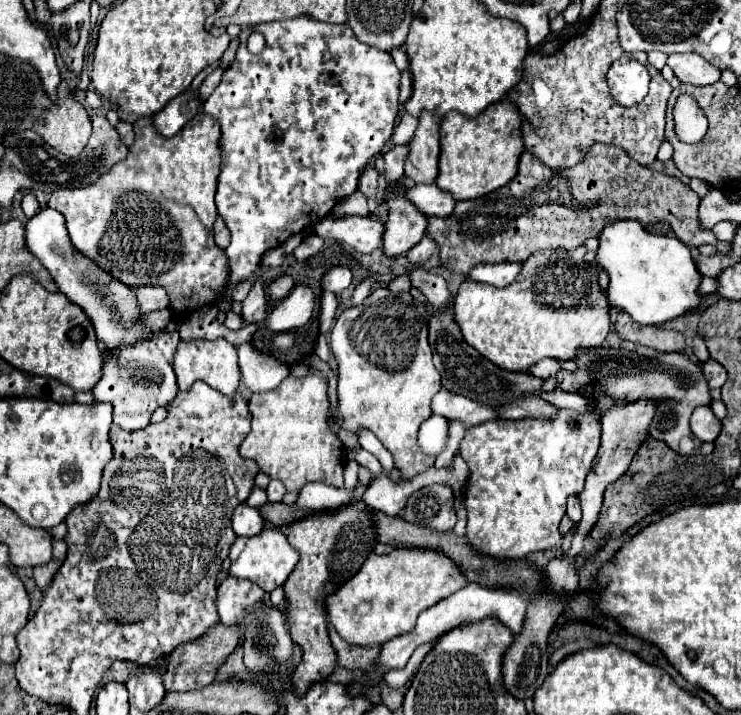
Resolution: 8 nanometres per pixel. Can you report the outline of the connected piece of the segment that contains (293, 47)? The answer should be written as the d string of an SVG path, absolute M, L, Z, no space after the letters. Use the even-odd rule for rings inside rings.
M298 16L292 20L268 22L268 24L254 26L254 28L248 28L248 26L242 28L240 46L238 46L234 64L224 72L222 84L218 84L218 88L212 92L212 96L202 106L204 114L212 116L222 128L222 138L220 138L222 164L220 164L220 176L218 176L218 188L216 188L216 206L218 206L218 214L224 218L224 222L232 234L232 242L226 248L226 256L230 262L230 284L236 284L240 280L250 278L260 268L262 256L268 250L278 248L292 234L298 234L304 228L312 228L316 222L320 222L334 208L336 202L344 200L346 196L350 196L358 190L360 174L370 164L370 160L382 150L382 146L390 140L390 136L394 132L394 122L396 122L396 116L400 112L398 94L400 94L400 70L396 68L392 56L388 52L382 52L374 46L362 44L360 40L356 40L356 36L354 36L352 28L348 28L348 24L330 24L330 30L328 30L328 22L312 20L310 16ZM252 30L262 32L266 38L266 50L262 54L256 54L256 56L252 56L246 50L246 40L248 40L248 34Z

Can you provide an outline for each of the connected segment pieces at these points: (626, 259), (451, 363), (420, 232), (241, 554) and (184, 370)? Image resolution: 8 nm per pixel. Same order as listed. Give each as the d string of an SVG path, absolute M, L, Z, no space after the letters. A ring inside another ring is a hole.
M616 220L604 226L604 230L598 236L598 252L596 252L598 264L608 274L608 302L612 308L624 310L632 316L638 324L662 324L666 320L678 318L692 308L700 306L702 298L696 294L696 288L700 284L700 274L692 262L690 248L676 240L674 236L656 236L650 234L638 220Z
M446 310L442 314L432 314L430 318L430 330L428 330L428 338L430 338L430 348L434 354L434 366L438 368L438 372L442 374L442 386L448 392L454 394L462 394L470 400L476 400L478 404L484 404L488 408L502 408L506 404L514 404L524 396L544 396L550 394L546 390L542 390L544 386L544 378L532 376L530 372L510 372L510 370L502 370L496 364L492 364L490 360L486 360L484 356L480 356L470 344L464 342L458 324L452 318L452 310Z
M388 196L388 220L382 238L382 250L386 258L406 254L424 238L426 214L416 212L412 204L400 196Z
M252 536L252 538L236 538L236 542L230 546L230 570L228 574L232 578L246 578L256 582L266 592L272 592L274 588L282 586L294 566L298 564L298 552L288 544L286 536Z
M224 338L216 340L192 340L192 342L180 342L176 354L174 354L174 372L178 378L178 388L188 390L196 380L202 380L210 384L212 388L234 396L240 384L240 370L238 370L238 352L236 346L226 342Z

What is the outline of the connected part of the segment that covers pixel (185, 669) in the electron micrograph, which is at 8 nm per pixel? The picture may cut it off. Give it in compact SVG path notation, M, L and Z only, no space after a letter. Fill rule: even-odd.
M216 624L212 632L206 632L206 636L200 636L194 642L180 644L174 652L168 654L168 660L164 662L164 668L160 668L160 676L164 680L166 692L194 692L196 688L204 688L214 682L218 668L226 662L226 658L234 652L240 640L238 628L228 628L224 624Z

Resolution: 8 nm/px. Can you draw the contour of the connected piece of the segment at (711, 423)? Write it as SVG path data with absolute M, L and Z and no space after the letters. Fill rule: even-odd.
M700 406L692 412L690 428L692 428L692 434L698 440L714 442L716 436L720 434L720 430L722 430L722 424L720 424L720 420L716 418L716 414L712 412L710 406Z

